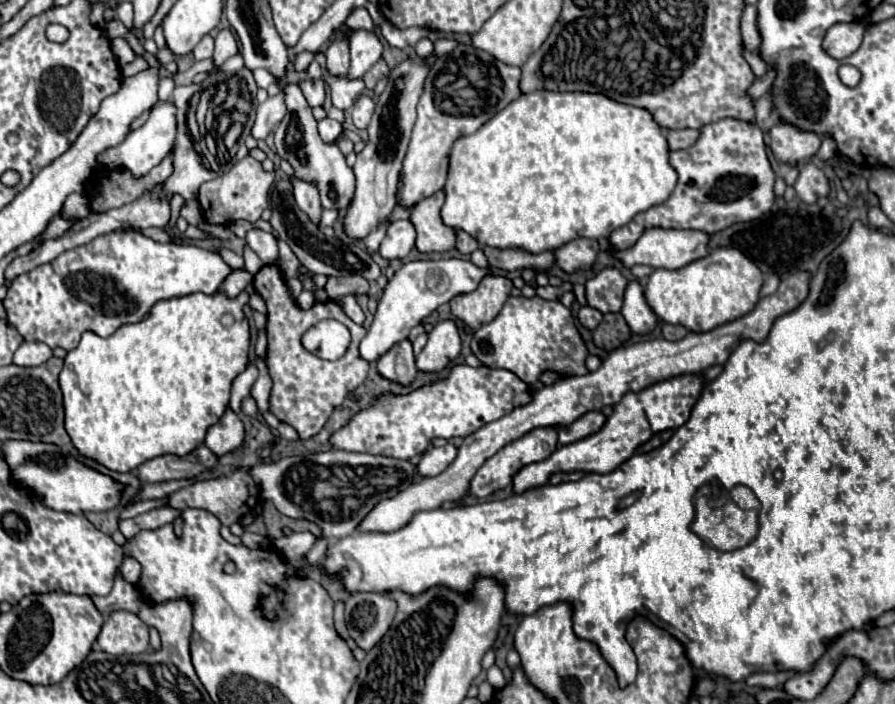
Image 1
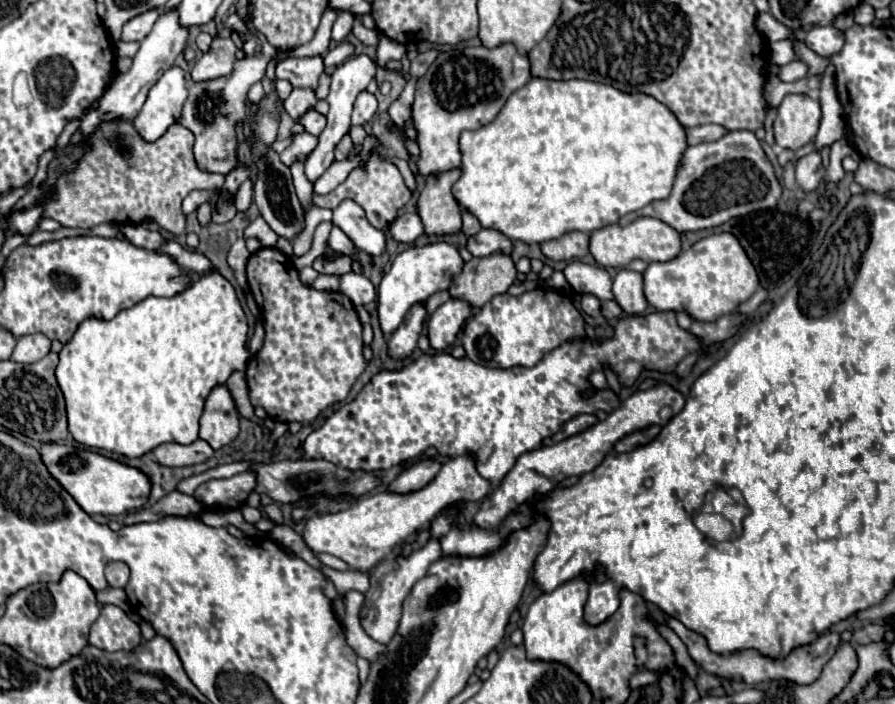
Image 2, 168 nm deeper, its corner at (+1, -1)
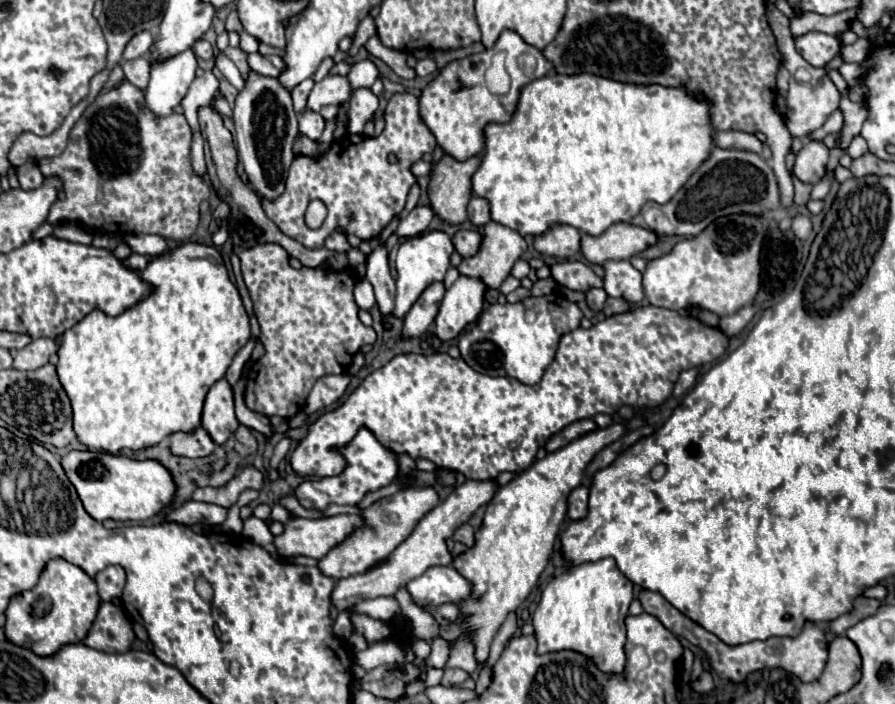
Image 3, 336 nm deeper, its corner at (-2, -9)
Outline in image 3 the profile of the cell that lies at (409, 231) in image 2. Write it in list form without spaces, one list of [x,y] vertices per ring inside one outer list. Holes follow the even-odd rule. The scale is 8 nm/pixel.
[[[426,204],[426,206],[416,206],[404,220],[400,220],[398,224],[398,234],[400,236],[416,236],[416,234],[422,234],[430,220],[432,220],[434,212],[432,208]]]

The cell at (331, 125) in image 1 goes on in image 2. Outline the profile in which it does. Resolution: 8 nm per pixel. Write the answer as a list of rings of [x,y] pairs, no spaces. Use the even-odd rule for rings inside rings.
[[[315,110],[305,112],[299,120],[301,120],[301,124],[305,126],[305,130],[307,130],[309,134],[313,134],[313,136],[319,136],[319,134],[325,130],[325,124],[327,124],[325,116],[319,114],[319,112],[315,112]]]

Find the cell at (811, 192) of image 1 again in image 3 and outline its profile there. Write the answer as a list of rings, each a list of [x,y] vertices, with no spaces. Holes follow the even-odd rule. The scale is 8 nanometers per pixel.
[[[810,140],[796,154],[794,174],[802,182],[816,184],[816,182],[822,180],[822,176],[826,172],[826,162],[828,162],[828,148],[826,148],[826,144],[822,140]]]

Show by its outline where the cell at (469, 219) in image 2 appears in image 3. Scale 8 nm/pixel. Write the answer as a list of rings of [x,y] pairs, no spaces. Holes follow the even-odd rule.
[[[472,196],[470,204],[468,204],[468,218],[472,224],[476,226],[484,226],[490,220],[490,212],[488,212],[488,200],[480,198],[480,196]]]

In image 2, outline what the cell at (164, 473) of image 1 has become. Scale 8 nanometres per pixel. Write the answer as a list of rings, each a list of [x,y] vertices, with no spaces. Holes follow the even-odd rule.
[[[195,440],[193,444],[181,446],[181,444],[161,444],[153,450],[153,456],[159,464],[169,468],[181,468],[181,466],[195,466],[213,456],[213,448],[205,440]]]

